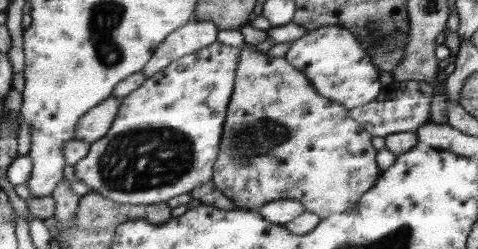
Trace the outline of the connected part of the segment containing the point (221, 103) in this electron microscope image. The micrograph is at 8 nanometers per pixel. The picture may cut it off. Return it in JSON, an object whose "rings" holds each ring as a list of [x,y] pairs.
{"rings":[[[214,41],[200,51],[175,59],[164,70],[147,78],[119,101],[116,116],[106,134],[91,142],[86,156],[73,166],[74,178],[85,184],[89,192],[102,194],[118,204],[134,205],[166,203],[178,194],[211,182],[225,110],[233,92],[238,55],[239,47]]]}

